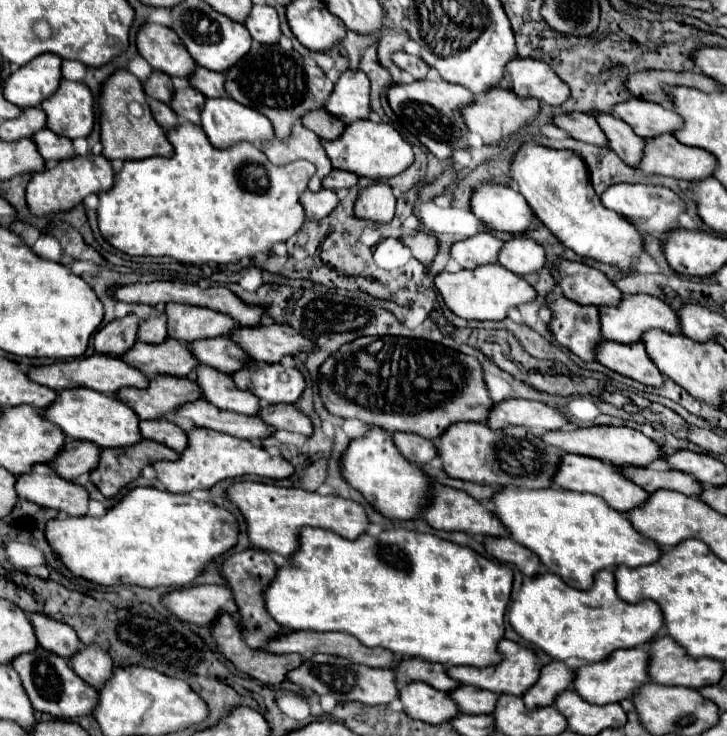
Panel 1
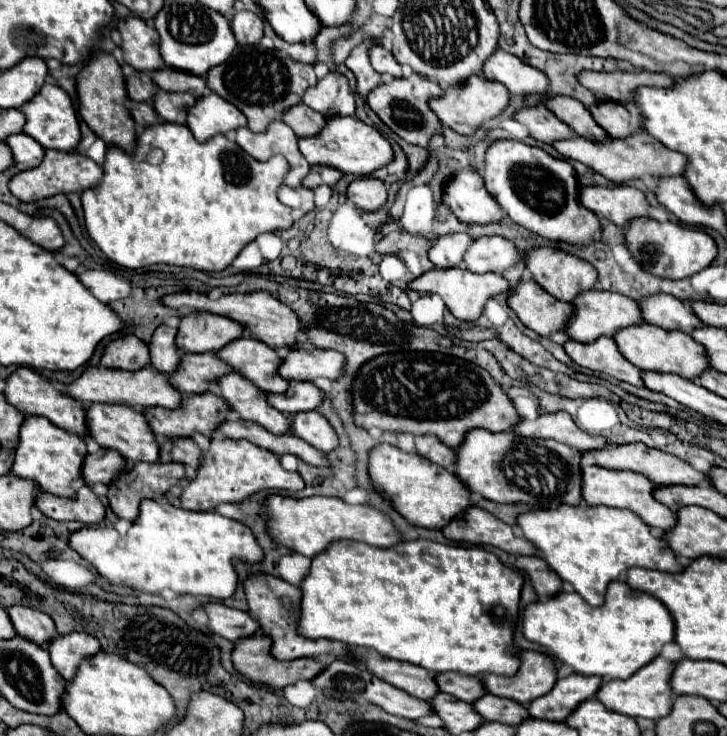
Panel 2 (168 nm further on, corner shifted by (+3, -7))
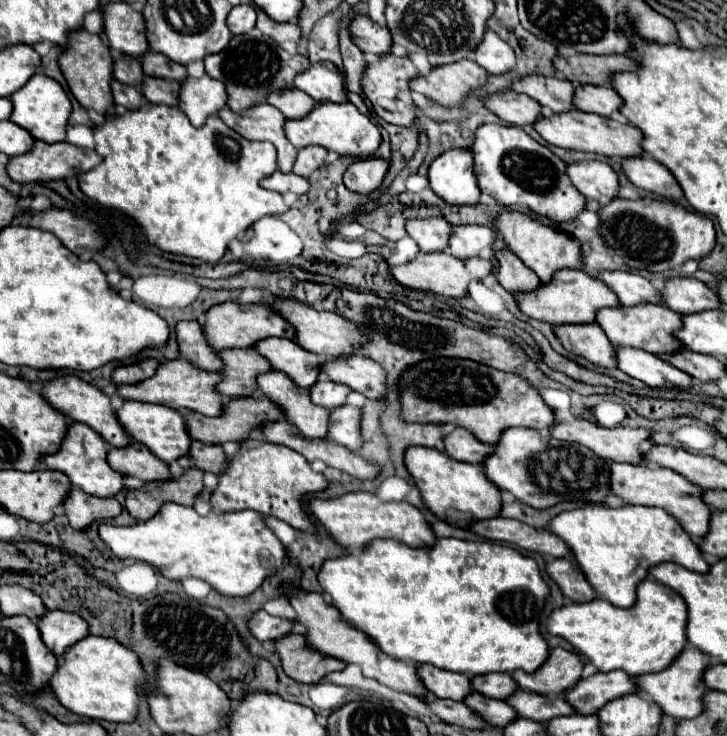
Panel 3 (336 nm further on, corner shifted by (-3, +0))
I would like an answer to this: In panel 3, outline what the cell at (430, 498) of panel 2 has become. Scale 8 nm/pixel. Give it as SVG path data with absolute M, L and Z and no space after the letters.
M413 446L405 452L405 464L411 472L427 508L451 526L469 528L479 520L499 516L501 512L501 490L489 482L481 464L467 464L449 458L445 452L425 446Z

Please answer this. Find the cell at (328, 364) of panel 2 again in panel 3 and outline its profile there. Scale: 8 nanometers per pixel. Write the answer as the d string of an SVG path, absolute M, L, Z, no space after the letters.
M353 354L327 362L323 366L323 374L333 382L351 386L369 400L381 400L387 394L387 372L375 360L365 356Z

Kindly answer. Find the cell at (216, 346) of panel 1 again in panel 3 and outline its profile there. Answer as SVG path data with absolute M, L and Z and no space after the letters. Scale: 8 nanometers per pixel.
M267 338L257 342L255 350L263 354L273 370L285 372L293 378L293 382L301 388L309 388L319 380L323 358L315 356L303 348L299 348L297 342L291 342L287 338Z

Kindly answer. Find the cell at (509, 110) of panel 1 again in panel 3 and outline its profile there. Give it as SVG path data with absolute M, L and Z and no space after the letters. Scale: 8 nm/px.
M473 60L451 62L451 66L435 66L429 74L413 78L411 90L419 92L443 106L461 104L473 90L483 86L487 72Z

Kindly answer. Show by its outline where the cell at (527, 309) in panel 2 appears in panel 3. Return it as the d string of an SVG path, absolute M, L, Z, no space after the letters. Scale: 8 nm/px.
M509 248L495 250L495 258L497 258L495 276L507 292L517 292L517 290L531 292L541 284L537 274L529 270Z

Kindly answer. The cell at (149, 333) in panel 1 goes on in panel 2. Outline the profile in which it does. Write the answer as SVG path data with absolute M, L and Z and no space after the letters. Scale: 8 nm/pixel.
M159 325L155 329L155 333L153 333L153 337L151 337L151 343L149 343L151 363L161 373L171 373L179 365L179 353L177 353L177 347L175 347L175 335L177 335L177 329L167 327L167 325Z

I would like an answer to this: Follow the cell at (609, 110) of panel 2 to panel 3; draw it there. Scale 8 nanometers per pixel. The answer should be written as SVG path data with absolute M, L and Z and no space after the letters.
M581 84L575 88L573 94L573 106L581 112L595 112L601 116L611 116L619 110L621 98L617 96L611 86L593 86L593 84Z

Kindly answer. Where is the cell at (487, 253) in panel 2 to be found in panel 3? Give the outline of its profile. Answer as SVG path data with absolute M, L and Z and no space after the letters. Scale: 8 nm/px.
M459 224L451 228L449 252L461 260L473 257L489 259L492 246L493 230L489 226Z

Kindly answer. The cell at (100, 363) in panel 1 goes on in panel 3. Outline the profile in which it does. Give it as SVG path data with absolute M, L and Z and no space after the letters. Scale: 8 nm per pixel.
M173 360L161 364L153 378L133 384L133 386L119 386L117 394L125 400L139 400L149 404L163 404L173 410L191 410L203 416L219 416L223 412L223 400L217 392L217 384L221 382L221 372L203 372L187 360Z

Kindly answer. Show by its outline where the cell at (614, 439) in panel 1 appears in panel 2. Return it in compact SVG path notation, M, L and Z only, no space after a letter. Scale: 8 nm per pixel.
M623 443L623 445L607 445L603 449L595 449L589 451L599 467L605 469L629 469L635 473L641 473L645 477L649 477L655 485L699 485L703 481L707 481L707 475L701 471L695 471L693 467L689 467L685 461L681 461L675 455L669 455L665 451L659 451L655 447L647 447L643 443Z

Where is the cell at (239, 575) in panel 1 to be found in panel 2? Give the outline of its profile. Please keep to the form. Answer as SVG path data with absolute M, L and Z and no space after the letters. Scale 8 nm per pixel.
M251 573L243 581L243 589L249 605L249 615L253 615L253 619L259 623L261 633L273 641L273 657L297 659L297 657L317 657L327 653L327 655L349 659L343 643L325 641L325 639L307 639L297 633L297 613L299 613L299 601L301 601L299 587L267 573Z

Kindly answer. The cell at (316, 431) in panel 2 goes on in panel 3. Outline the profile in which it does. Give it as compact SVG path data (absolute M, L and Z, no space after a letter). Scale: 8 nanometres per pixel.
M341 406L331 412L329 418L329 440L347 446L349 450L359 450L363 446L361 438L361 408Z

